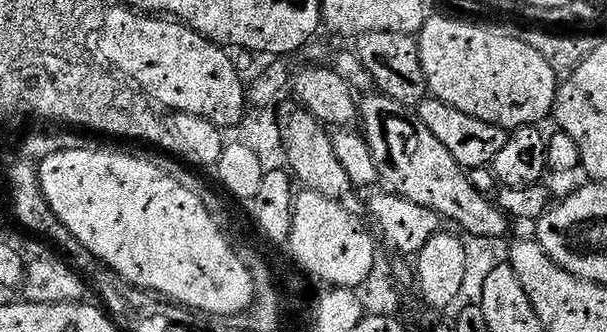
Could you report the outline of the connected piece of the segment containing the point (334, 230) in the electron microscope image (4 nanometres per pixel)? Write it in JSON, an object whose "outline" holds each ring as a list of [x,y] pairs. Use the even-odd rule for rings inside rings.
{"outline":[[[301,189],[294,199],[290,249],[308,252],[304,256],[314,256],[316,274],[321,283],[337,289],[355,290],[368,280],[373,270],[376,246],[364,231],[358,230],[357,220],[339,204],[337,199],[312,189]]]}

